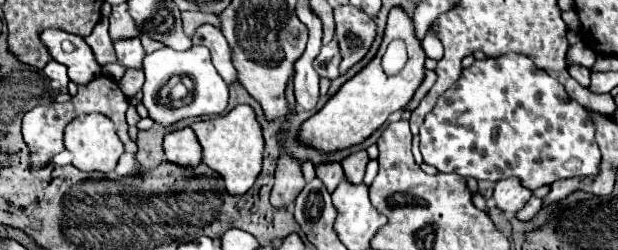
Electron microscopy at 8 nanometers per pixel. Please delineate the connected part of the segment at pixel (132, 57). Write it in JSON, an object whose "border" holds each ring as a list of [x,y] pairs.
{"border":[[[120,38],[120,42],[114,42],[114,50],[118,56],[118,62],[126,68],[140,68],[144,58],[144,48],[140,44],[140,38]]]}

